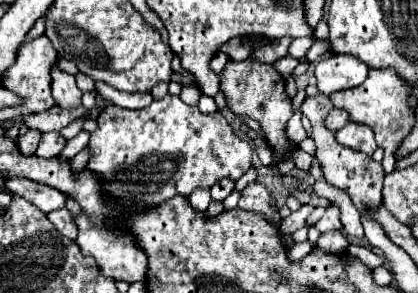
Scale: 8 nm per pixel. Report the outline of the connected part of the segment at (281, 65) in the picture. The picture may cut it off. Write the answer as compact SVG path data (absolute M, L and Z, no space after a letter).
M286 55L286 57L282 57L278 63L274 63L274 67L278 69L278 73L280 73L284 79L292 75L292 71L294 71L296 65L298 65L298 59L294 59L294 57L290 57L290 55Z

